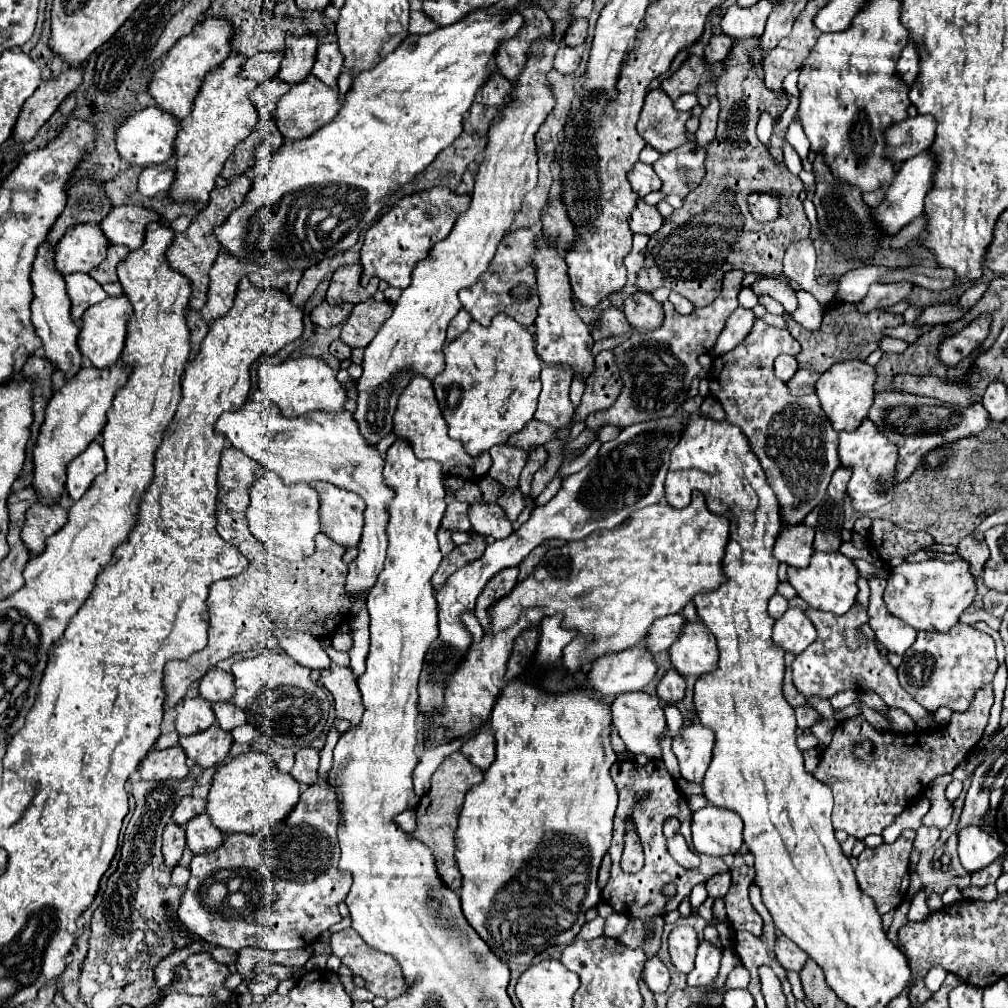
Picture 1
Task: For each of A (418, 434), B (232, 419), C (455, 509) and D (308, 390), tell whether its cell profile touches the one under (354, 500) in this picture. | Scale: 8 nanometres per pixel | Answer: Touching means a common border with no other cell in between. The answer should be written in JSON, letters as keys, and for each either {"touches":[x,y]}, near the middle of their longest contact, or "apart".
{"A":"apart","B":{"touches":[352,492]},"C":"apart","D":"apart"}

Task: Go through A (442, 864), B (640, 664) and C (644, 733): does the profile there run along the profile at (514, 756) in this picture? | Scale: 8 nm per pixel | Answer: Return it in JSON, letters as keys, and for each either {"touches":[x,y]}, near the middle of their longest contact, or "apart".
{"A":{"touches":[456,829]},"B":{"touches":[599,693]},"C":{"touches":[610,714]}}

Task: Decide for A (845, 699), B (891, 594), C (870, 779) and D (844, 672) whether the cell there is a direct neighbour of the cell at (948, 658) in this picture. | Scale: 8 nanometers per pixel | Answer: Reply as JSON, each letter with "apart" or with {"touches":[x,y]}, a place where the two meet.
{"A":"apart","B":{"touches":[936,631]},"C":{"touches":[972,698]},"D":{"touches":[910,695]}}

